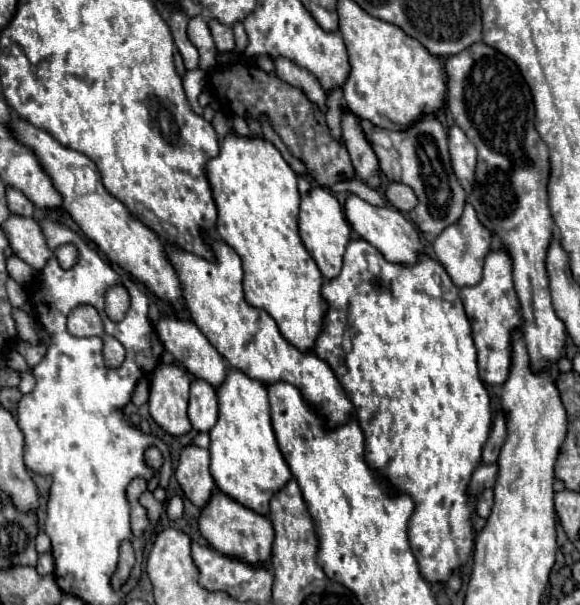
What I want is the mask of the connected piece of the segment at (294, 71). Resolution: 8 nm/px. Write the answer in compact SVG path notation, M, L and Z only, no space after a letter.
M278 57L278 59L274 61L274 71L276 71L276 75L278 75L280 79L284 79L288 85L302 89L304 95L306 95L312 103L316 103L322 113L328 111L326 93L322 91L320 83L316 81L316 77L314 77L312 73L308 73L306 69L294 65L292 61L288 61L288 59L284 59L284 57Z

